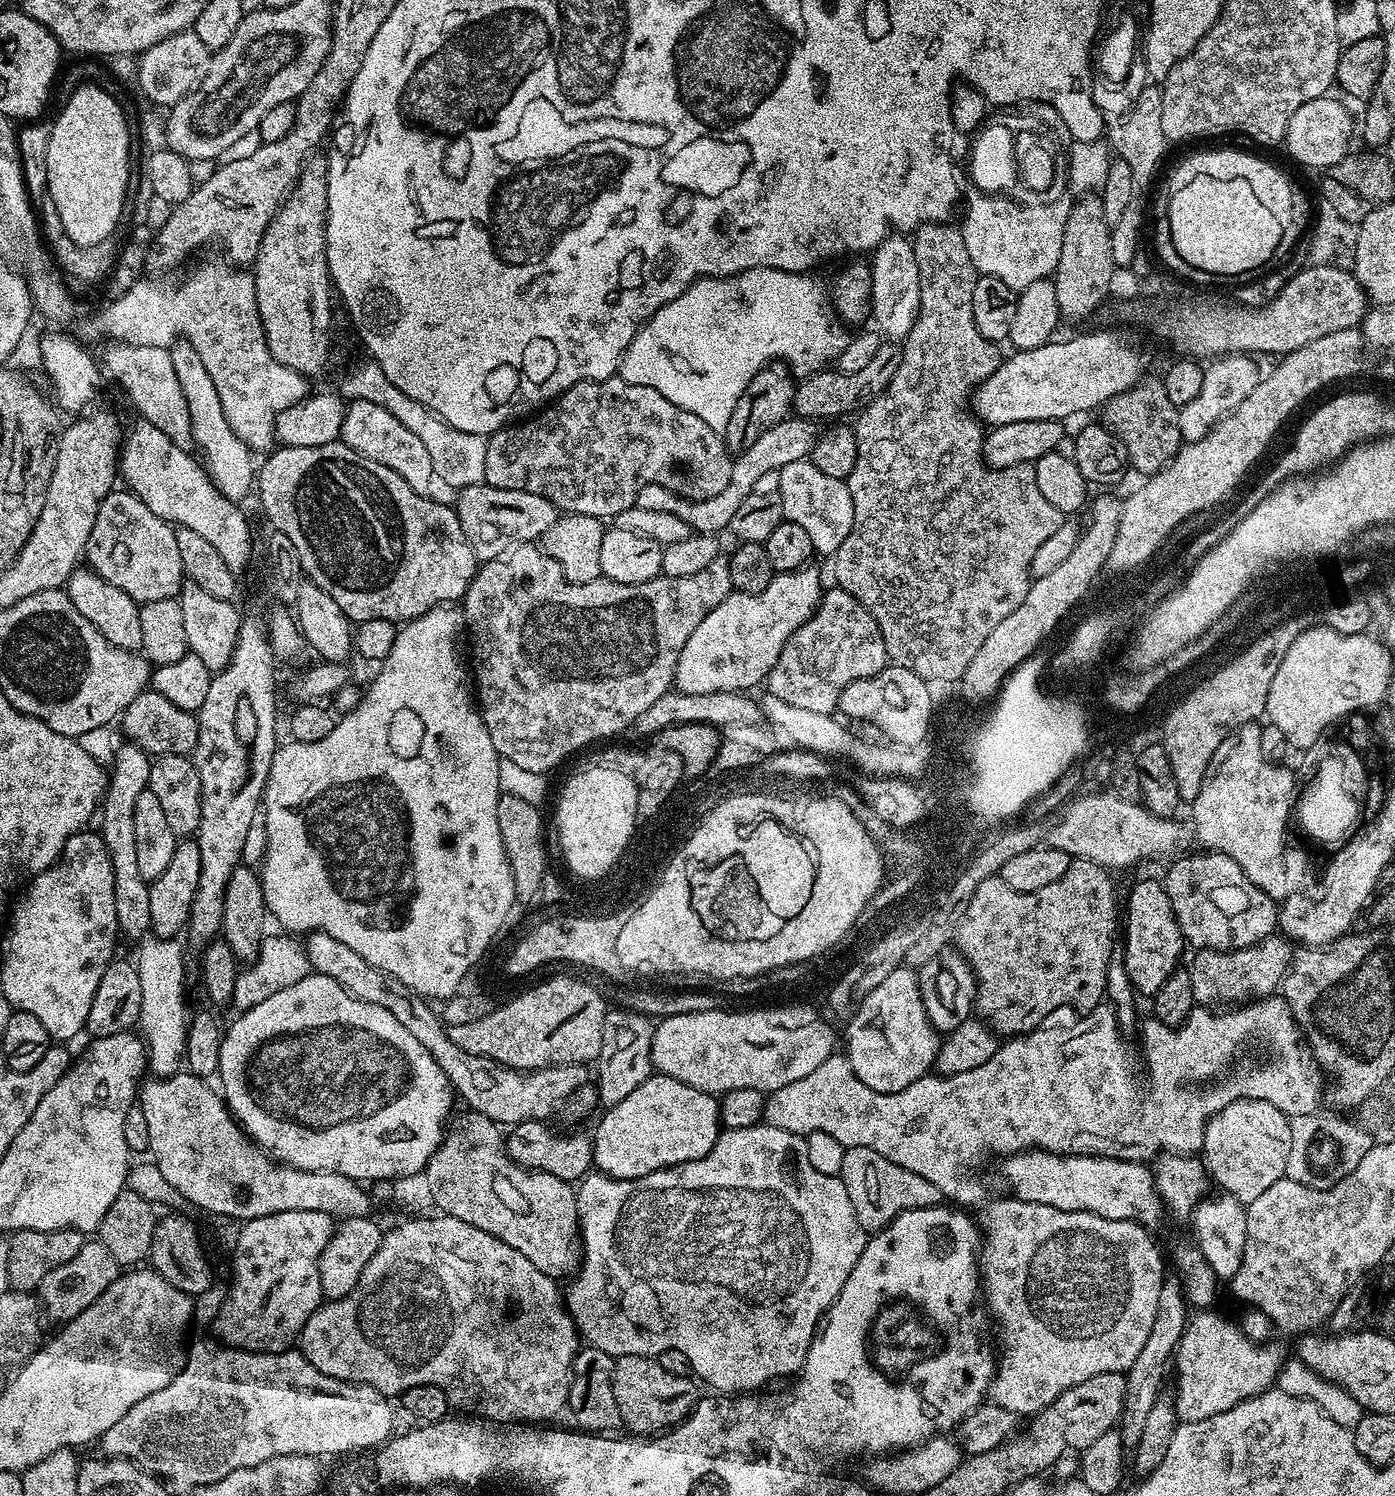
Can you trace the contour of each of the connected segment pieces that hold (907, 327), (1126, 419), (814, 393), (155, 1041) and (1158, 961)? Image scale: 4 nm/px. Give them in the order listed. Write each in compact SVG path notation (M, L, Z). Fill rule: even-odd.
M890 234L875 249L870 258L872 294L870 310L874 312L877 329L894 342L907 339L920 311L921 279L918 278L917 256L911 241L902 234Z
M1141 379L1140 383L1125 392L1119 392L1099 409L1098 420L1114 433L1126 446L1128 463L1147 478L1159 472L1182 447L1179 428L1180 409L1170 402L1163 379Z
M881 342L878 346L878 354L874 354L874 359L865 366L863 370L857 372L842 372L839 370L817 370L807 378L800 380L796 385L796 393L792 399L792 412L797 417L807 418L816 422L818 418L828 418L830 416L844 416L847 412L851 414L859 413L894 378L894 370L898 370L900 365L901 349L892 342Z
M144 938L134 955L138 978L142 982L142 998L138 1015L146 1037L146 1068L153 1077L175 1076L182 1068L182 1053L186 1035L184 1016L184 952L179 939Z
M1140 880L1128 896L1128 933L1124 936L1124 965L1133 989L1156 996L1163 983L1170 978L1181 963L1180 955L1186 949L1184 933L1172 909L1172 903L1164 885L1157 880Z

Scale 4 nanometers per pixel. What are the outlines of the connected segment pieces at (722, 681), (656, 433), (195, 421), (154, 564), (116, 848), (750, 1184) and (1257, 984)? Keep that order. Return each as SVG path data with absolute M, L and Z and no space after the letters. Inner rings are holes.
M812 566L773 575L770 586L766 586L764 592L753 594L733 591L706 618L702 618L694 634L690 634L676 667L675 687L686 694L714 694L752 690L748 688L762 683L763 680L765 683L771 677L772 667L778 662L784 645L788 643L792 633L804 623L806 613L820 603L821 595L820 580Z
M618 374L609 380L584 380L566 389L539 414L499 428L487 441L483 483L538 494L561 513L573 516L614 518L622 510L636 507L638 490L647 484L661 484L681 498L693 496L696 502L709 500L726 490L734 463L723 435L706 426L698 414L690 414L690 410L674 406L670 398L662 398L658 390L626 382Z
M177 347L172 352L172 369L176 371L178 382L184 391L188 403L188 413L192 416L192 434L196 446L204 450L203 463L207 475L212 476L211 483L229 498L241 498L248 492L248 487L254 484L254 464L247 444L230 426L226 414L222 410L222 402L218 398L218 390L214 390L214 382L206 374L206 366L196 357L191 347Z
M113 490L109 492L112 500L105 498L108 504L101 502L104 512L98 510L96 515L96 525L88 539L86 549L87 563L96 560L95 566L91 567L91 571L98 568L104 568L103 580L108 576L116 576L116 580L124 580L124 576L128 576L128 584L124 584L122 590L137 600L149 604L155 600L171 600L179 597L182 591L182 585L185 583L185 568L182 560L182 554L178 548L178 538L176 537L177 529L171 523L162 518L158 518L158 514L154 514L154 510L150 510L140 501L139 496L131 491Z
M131 742L121 743L115 749L115 760L116 765L113 766L112 772L110 768L110 777L106 782L106 791L102 797L98 820L100 816L100 833L107 848L111 869L114 870L114 908L117 929L123 935L125 933L128 937L138 940L147 935L151 924L149 883L142 878L138 867L134 802L138 802L138 794L142 794L148 787L153 761L150 759L149 753Z
M761 1122L753 1126L753 1128L730 1128L721 1131L716 1137L714 1146L705 1156L697 1160L687 1160L685 1164L675 1164L673 1168L659 1168L657 1172L651 1172L645 1176L640 1176L637 1180L614 1180L610 1176L603 1174L589 1174L579 1181L576 1188L576 1209L580 1215L580 1223L578 1225L578 1236L584 1240L584 1260L579 1265L578 1271L575 1273L576 1281L563 1293L562 1300L568 1309L568 1315L576 1324L577 1333L581 1337L584 1336L589 1345L598 1350L608 1353L613 1358L622 1356L650 1356L659 1357L660 1353L666 1347L664 1336L668 1339L667 1343L671 1347L677 1348L686 1354L688 1359L688 1367L693 1373L697 1372L706 1383L712 1388L717 1388L720 1394L752 1394L763 1384L768 1384L771 1380L776 1380L779 1376L795 1377L800 1369L804 1367L806 1362L806 1354L810 1350L812 1341L817 1339L818 1329L822 1324L822 1317L828 1311L828 1307L835 1302L838 1294L842 1290L842 1286L846 1282L846 1278L850 1274L850 1270L854 1270L854 1266L858 1262L858 1258L864 1253L864 1245L866 1243L866 1233L864 1227L858 1222L858 1218L854 1214L854 1206L850 1206L850 1194L846 1194L846 1186L840 1181L839 1176L827 1176L826 1174L818 1174L818 1170L814 1170L814 1166L810 1166L810 1158L806 1154L807 1139L803 1136L796 1136L792 1132L787 1132L781 1128L775 1128L774 1125L767 1122Z
M1273 934L1257 944L1251 944L1248 948L1231 948L1228 952L1219 952L1216 948L1201 948L1193 951L1192 965L1187 965L1190 976L1190 985L1193 987L1192 1000L1204 1006L1216 1006L1219 1000L1232 1000L1228 1002L1248 1002L1253 998L1263 998L1275 993L1283 985L1284 978L1292 963L1294 948L1287 939L1281 935Z

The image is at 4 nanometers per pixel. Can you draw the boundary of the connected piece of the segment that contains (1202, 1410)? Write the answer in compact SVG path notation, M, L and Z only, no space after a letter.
M1197 1311L1189 1319L1174 1353L1174 1407L1177 1417L1184 1422L1222 1414L1243 1400L1269 1391L1282 1367L1281 1361L1272 1360L1270 1349L1259 1348L1244 1340L1243 1334L1234 1325L1227 1324L1218 1313L1212 1311Z

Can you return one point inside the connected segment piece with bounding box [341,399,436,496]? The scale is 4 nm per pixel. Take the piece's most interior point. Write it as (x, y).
(370, 430)

